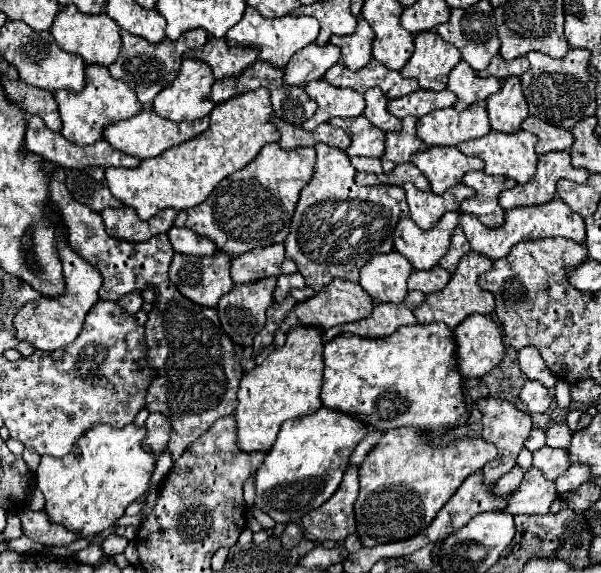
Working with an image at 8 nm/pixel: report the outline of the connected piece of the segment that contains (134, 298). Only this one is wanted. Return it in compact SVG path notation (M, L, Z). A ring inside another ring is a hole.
M133 291L133 293L129 293L129 295L123 295L117 303L119 303L119 307L121 307L125 313L133 315L133 313L137 313L137 311L141 309L143 299L141 299L141 293L139 293L139 291Z

